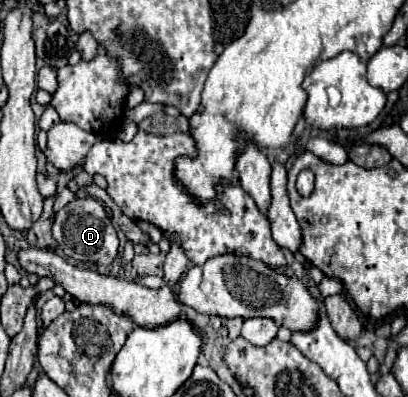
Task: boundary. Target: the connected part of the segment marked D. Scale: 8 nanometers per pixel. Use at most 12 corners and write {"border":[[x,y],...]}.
{"border":[[92,197],[58,211],[52,235],[64,255],[110,265],[116,229]]}

